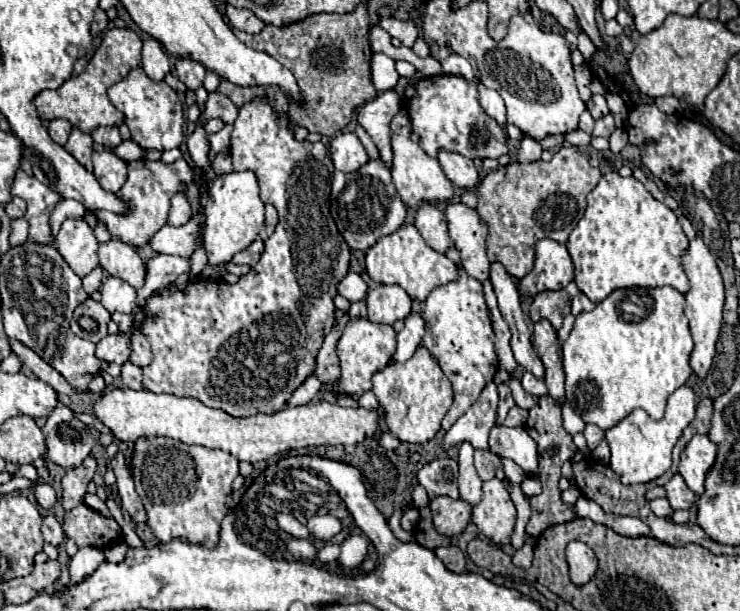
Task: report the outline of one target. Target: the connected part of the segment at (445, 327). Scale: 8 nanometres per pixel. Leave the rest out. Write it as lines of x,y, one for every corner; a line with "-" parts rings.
458,265
458,279
436,287
424,301
426,335
422,345
436,357
444,375
454,387
454,403
442,421
442,429
450,429
454,421
478,399
484,385
494,379
498,369
498,359
494,353
494,329
490,321
490,311
484,301
482,283
472,279
462,265

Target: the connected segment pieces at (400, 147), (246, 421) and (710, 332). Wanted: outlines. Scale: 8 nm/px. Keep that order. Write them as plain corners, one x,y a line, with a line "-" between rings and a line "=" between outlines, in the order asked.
404,107
394,115
394,119
390,123
390,129
392,129
392,151
394,151
392,181
394,181
396,191
402,197
402,201
408,207
418,207
424,201
426,203
442,203
442,201
452,199
454,187
452,187
450,179
444,175
438,159
426,155
426,151
416,141
410,139
412,123
410,123
410,115
=
112,387
106,389
98,395
98,399
92,403
92,413
98,417
102,425
106,425
116,439
124,443
134,443
140,437
172,437
176,441
188,443
188,445
204,445
208,449
220,449
228,451
232,457
238,461
264,461
274,455
286,453
290,449
302,449
302,447
312,447
312,445
358,445
366,437
374,437
374,433
380,429
380,423
384,419
384,411
378,409
364,409
364,407
340,407
338,403
330,401
318,401
318,403
308,403
300,407
286,407
274,415
252,415
252,417
232,417
222,409
210,409
202,405
198,399
192,397
176,397
176,395
166,395
166,393
152,393
152,391
132,391
132,389
120,389
=
680,219
680,225
688,237
688,249
682,255
682,267
690,279
690,291
686,293
686,317
690,321
690,333
694,339
694,351
690,357
692,371
700,377
706,377
708,369
712,367
714,353
716,353
716,341
720,335
720,323
722,323
722,305
724,305
724,285
720,271
716,267
714,257
710,257
708,247
704,245
702,237
694,231
692,223
688,219

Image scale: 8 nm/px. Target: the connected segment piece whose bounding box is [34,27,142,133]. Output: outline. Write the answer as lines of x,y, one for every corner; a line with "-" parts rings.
128,27
110,29
106,33
106,39
100,43
94,57
88,61
86,69
80,75
70,77
58,89
40,91
34,97
34,105
38,109
40,119
52,121
62,117
62,119
68,119
72,127
78,127
82,133
92,133
96,127
102,127
102,125
120,125
124,115
110,103
106,89
114,85
116,81
120,81
122,77
126,77
130,69
140,65
140,45
142,45
142,39
132,29

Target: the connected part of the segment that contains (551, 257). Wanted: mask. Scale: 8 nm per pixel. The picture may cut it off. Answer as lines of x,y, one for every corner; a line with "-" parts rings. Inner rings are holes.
540,239
534,249
534,269
520,279
518,291
524,297
536,297
542,291
564,289
574,279
574,265
566,245
554,239

